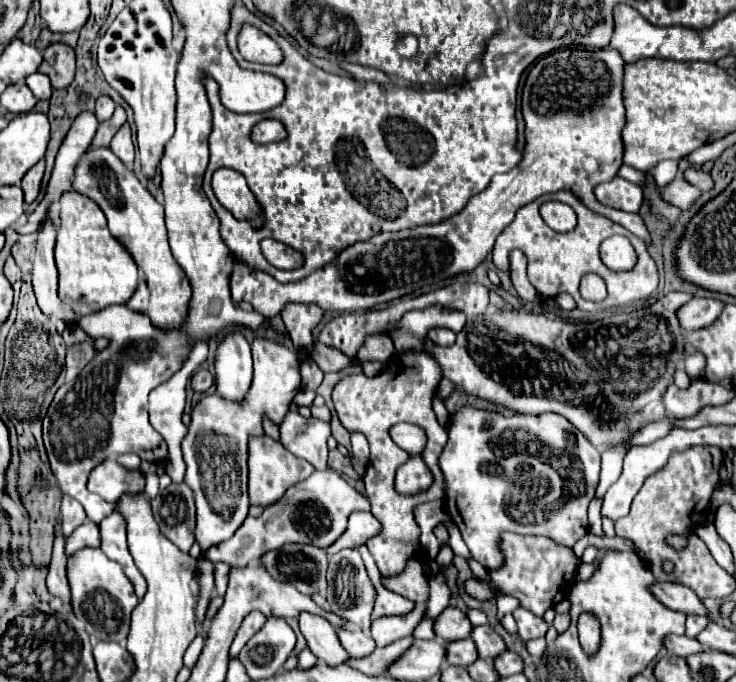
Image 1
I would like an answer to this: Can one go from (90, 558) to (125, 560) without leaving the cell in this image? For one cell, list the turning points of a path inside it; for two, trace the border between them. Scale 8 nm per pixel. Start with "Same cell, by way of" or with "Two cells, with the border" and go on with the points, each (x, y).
Two cells, with the border (101, 548), (103, 548), (104, 553), (112, 561), (122, 566), (123, 572), (132, 582), (139, 600)

